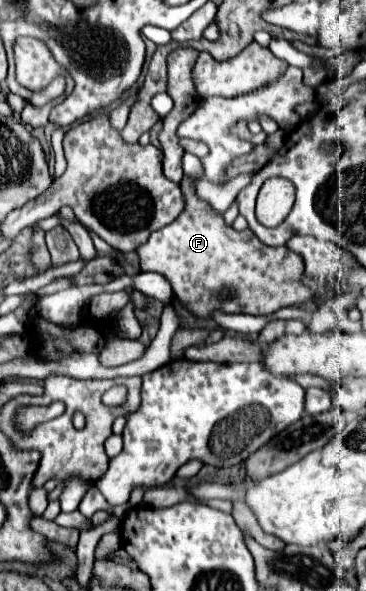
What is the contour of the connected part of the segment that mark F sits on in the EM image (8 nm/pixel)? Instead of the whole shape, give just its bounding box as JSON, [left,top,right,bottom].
[137,176,317,318]

